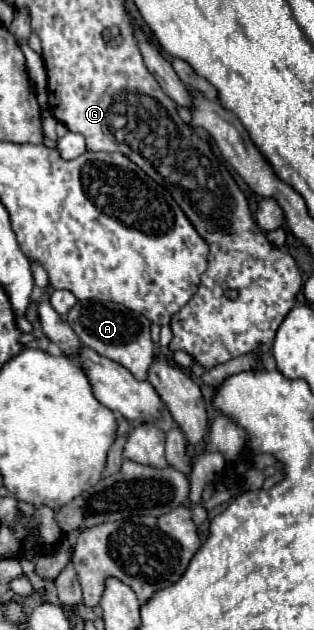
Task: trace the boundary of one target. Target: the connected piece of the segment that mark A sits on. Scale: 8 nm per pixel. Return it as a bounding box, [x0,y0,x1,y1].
[67,300,155,380]

